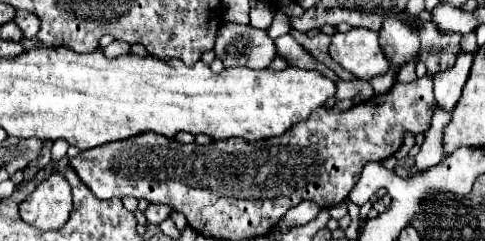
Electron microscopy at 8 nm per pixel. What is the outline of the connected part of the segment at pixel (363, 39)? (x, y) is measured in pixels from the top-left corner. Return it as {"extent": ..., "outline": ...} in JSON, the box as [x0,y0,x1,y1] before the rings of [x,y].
{"extent":[329,29,389,79],"outline":[[[351,29],[331,37],[329,55],[345,71],[357,79],[371,79],[389,69],[389,63],[379,47],[379,35],[369,29]]]}

